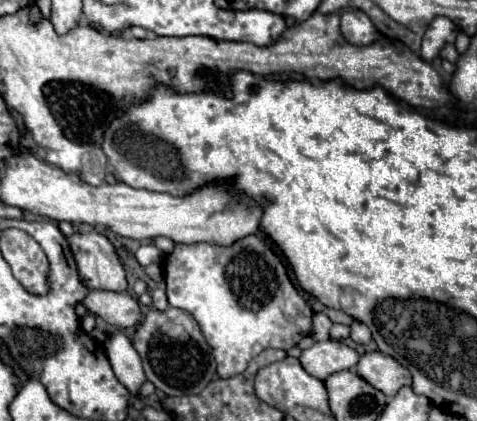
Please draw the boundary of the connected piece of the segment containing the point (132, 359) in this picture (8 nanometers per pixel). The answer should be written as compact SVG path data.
M109 334L109 338L103 342L107 360L117 376L117 380L131 392L137 394L141 384L147 380L145 372L141 368L141 358L137 356L137 350L133 348L131 340L123 334Z

